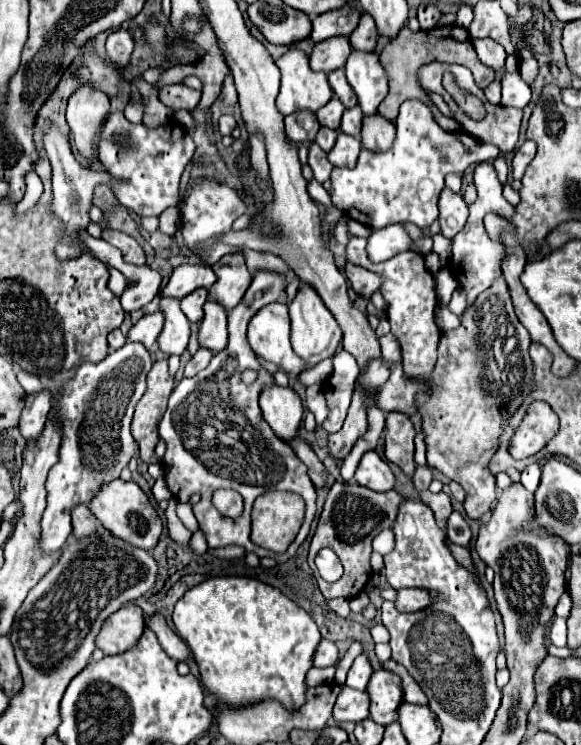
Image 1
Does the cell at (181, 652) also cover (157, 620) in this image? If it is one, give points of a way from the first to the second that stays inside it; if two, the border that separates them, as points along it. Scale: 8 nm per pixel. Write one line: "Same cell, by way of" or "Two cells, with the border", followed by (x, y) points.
Same cell, by way of (164, 637)

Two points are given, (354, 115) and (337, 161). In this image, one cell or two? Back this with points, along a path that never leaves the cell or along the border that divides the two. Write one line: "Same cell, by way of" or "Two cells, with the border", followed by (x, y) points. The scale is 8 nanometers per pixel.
Two cells, with the border (339, 132), (344, 132), (346, 133), (346, 135), (351, 135), (352, 137), (356, 137), (356, 139), (361, 140)

